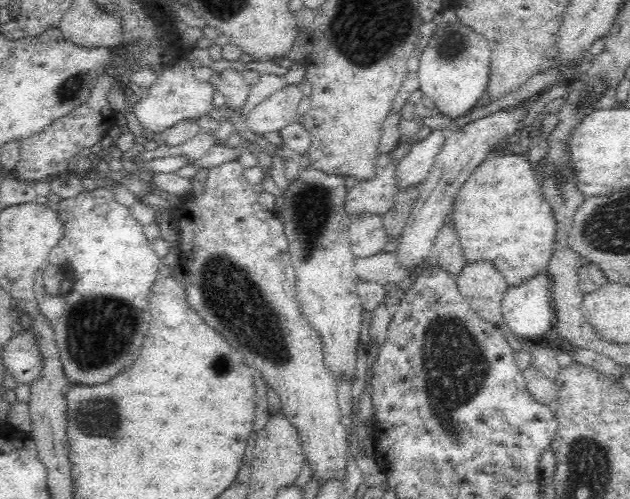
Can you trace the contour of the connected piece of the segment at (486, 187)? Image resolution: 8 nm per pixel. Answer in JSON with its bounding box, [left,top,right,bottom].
[450,152,555,287]

